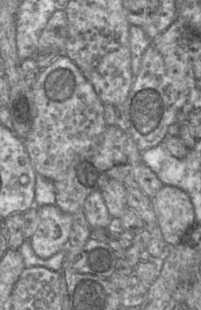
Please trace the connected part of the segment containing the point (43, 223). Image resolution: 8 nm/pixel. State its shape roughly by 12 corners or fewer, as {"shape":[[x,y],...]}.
{"shape":[[37,207],[30,238],[35,254],[48,259],[66,247],[73,214]]}

